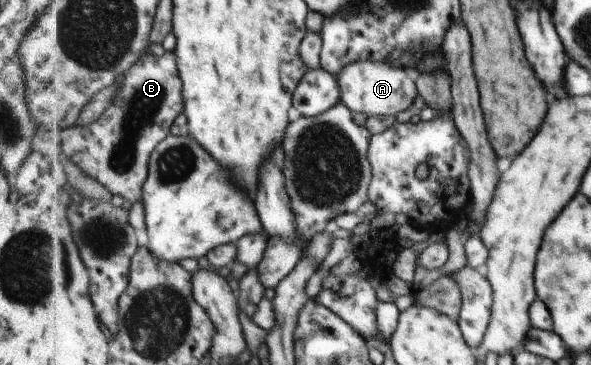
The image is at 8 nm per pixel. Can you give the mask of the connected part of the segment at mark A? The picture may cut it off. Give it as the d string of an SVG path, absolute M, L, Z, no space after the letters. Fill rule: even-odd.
M379 61L351 63L344 71L336 74L342 88L342 102L354 112L363 112L368 117L395 117L399 112L411 108L419 98L417 82L402 67Z

